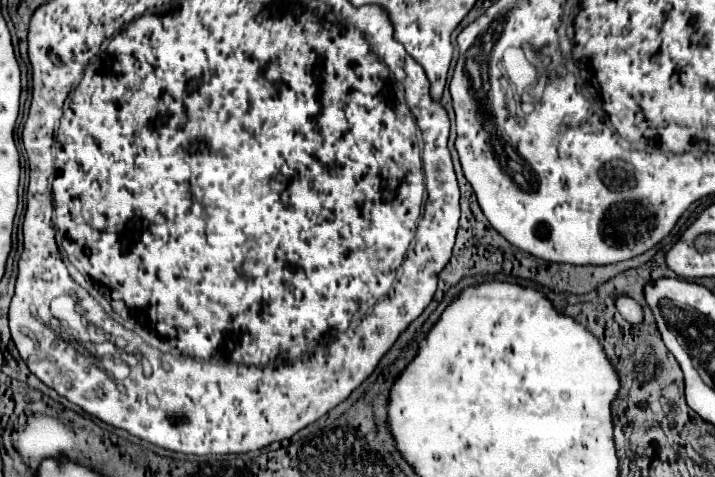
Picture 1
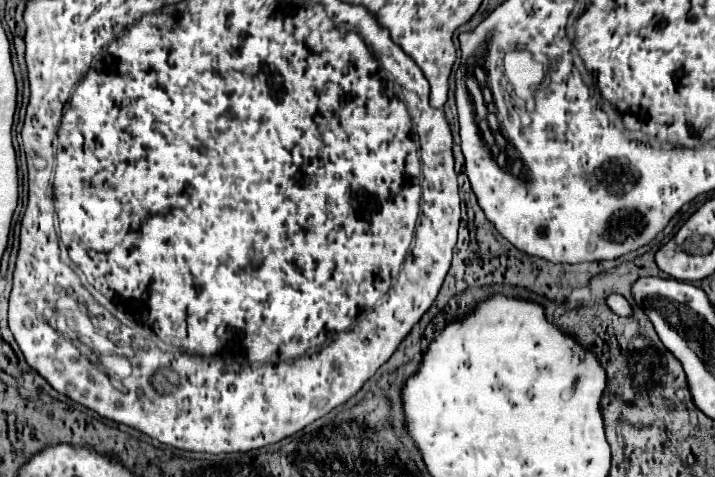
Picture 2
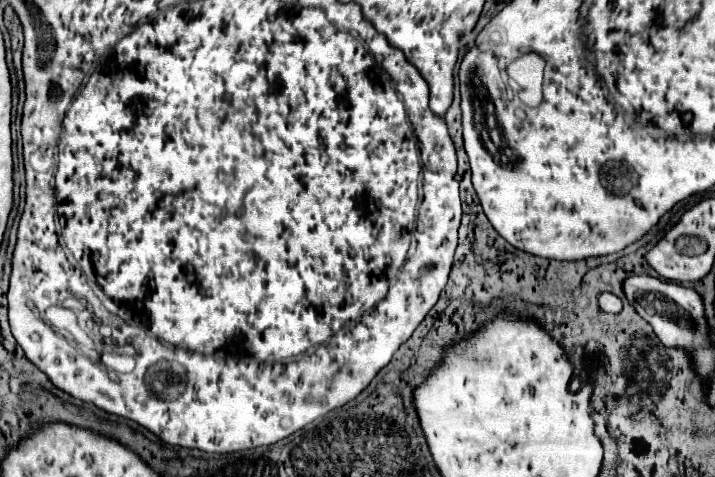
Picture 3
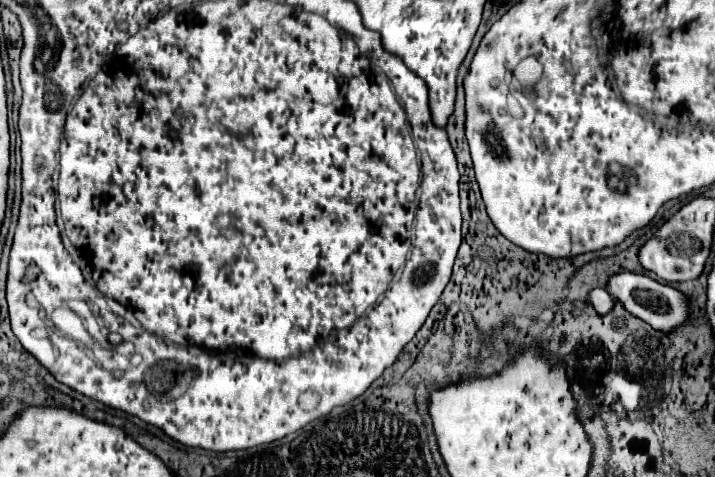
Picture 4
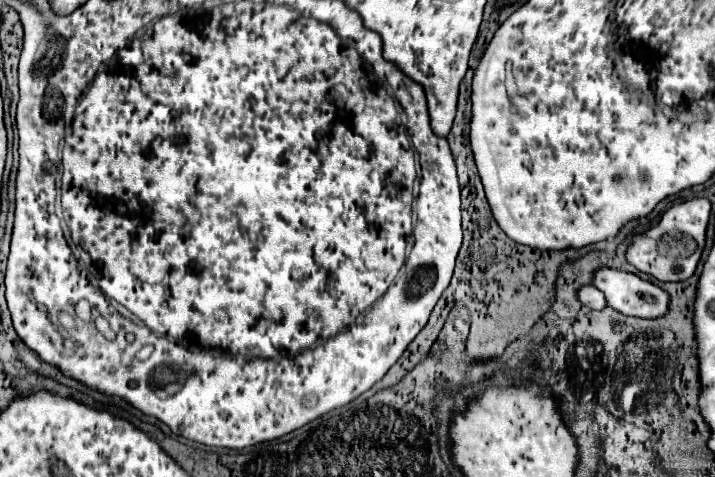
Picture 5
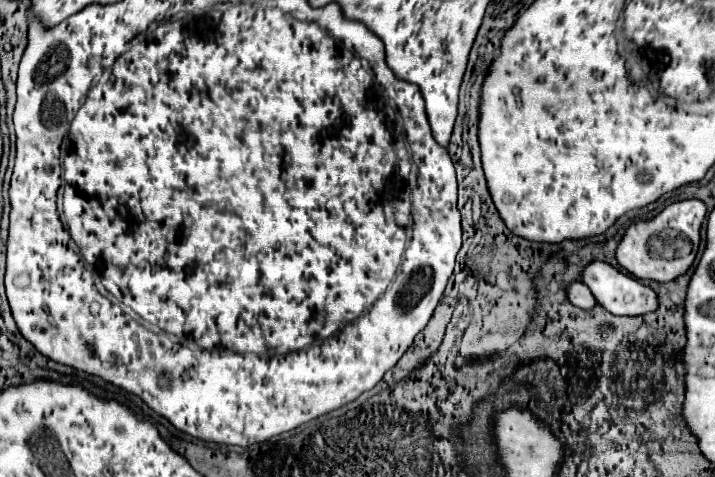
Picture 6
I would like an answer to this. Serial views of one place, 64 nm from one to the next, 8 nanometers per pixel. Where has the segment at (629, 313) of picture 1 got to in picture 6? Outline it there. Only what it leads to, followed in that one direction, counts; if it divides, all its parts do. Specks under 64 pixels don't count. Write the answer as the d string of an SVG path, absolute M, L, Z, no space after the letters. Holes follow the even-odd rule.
M572 282L572 284L566 288L566 296L568 296L568 300L570 300L574 306L578 306L578 308L592 308L592 306L596 306L594 296L590 294L588 288L584 288L582 282Z

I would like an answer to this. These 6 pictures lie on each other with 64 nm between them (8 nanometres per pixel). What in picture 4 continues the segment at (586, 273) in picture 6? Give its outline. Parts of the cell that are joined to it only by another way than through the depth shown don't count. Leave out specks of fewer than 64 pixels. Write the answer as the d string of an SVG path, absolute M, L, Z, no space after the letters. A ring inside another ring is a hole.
M622 272L622 274L610 276L606 282L606 290L616 300L616 304L622 304L624 310L628 310L632 316L636 316L636 318L648 322L650 326L654 326L656 330L664 330L664 332L668 332L670 328L676 328L676 324L682 324L690 310L688 298L684 294L680 294L672 286L660 284L648 276L638 276L634 272Z

